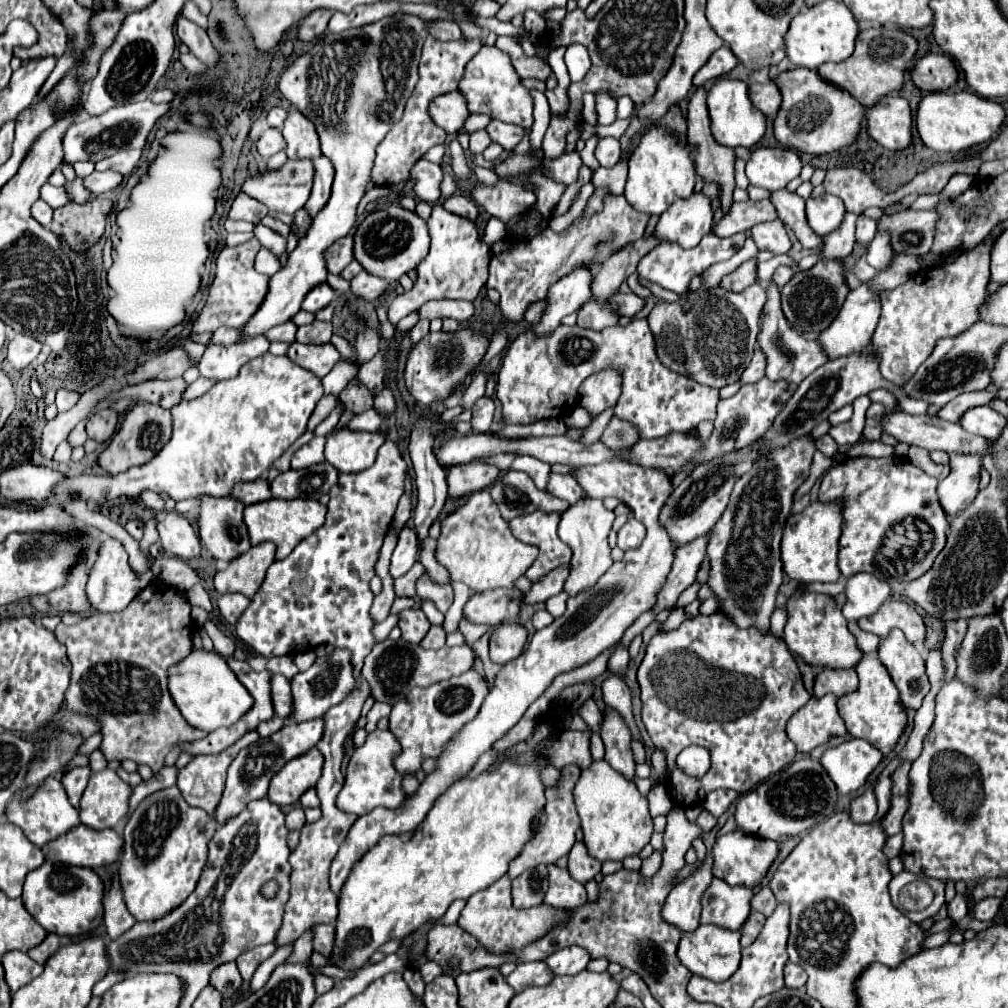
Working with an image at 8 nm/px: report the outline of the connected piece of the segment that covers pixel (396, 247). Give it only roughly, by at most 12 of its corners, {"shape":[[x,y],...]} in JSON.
{"shape":[[401,205],[369,213],[355,259],[397,281],[429,253],[427,223]]}

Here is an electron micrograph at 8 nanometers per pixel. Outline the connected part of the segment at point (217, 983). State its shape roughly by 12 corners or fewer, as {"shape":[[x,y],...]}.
{"shape":[[235,961],[219,965],[211,983],[223,1001],[239,997],[243,979]]}

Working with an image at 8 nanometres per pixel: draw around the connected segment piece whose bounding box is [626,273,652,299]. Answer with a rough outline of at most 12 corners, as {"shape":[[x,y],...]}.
{"shape":[[637,273],[626,279],[630,289],[643,299],[652,295]]}

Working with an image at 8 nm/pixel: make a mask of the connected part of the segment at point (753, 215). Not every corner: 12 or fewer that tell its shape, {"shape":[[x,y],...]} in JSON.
{"shape":[[769,199],[733,203],[713,233],[731,237],[775,221]]}

